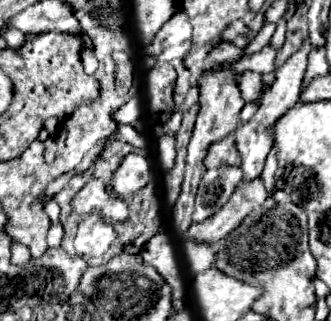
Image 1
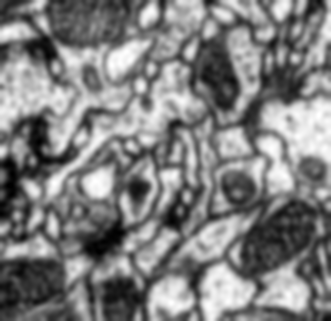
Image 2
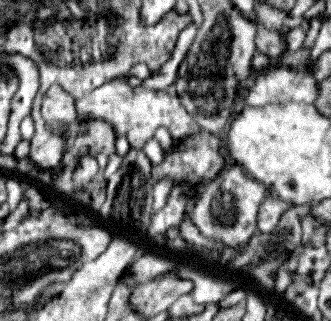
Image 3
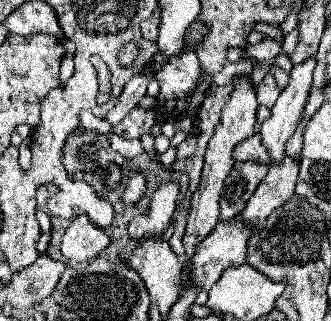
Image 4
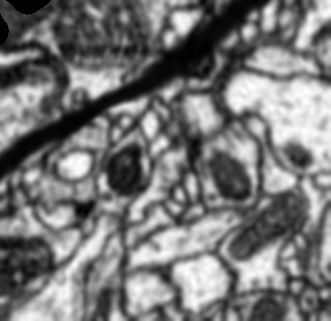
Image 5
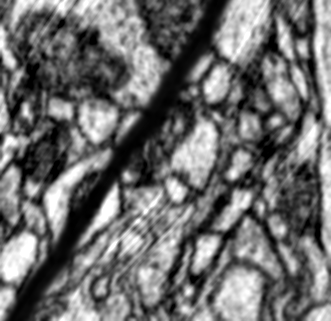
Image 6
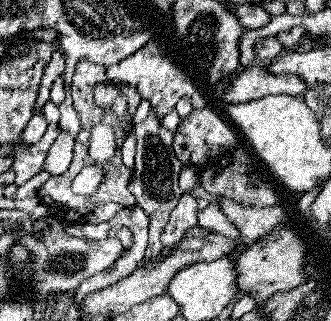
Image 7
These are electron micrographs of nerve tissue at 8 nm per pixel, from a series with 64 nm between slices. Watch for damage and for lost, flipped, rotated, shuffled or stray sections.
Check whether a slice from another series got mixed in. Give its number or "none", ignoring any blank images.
6

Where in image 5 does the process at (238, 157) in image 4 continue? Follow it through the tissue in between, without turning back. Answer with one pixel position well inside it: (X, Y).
(200, 112)

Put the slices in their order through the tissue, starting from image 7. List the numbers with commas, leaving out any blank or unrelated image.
7, 3, 5, 2, 1, 4

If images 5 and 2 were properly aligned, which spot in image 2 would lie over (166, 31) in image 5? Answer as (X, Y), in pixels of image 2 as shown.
(144, 3)

